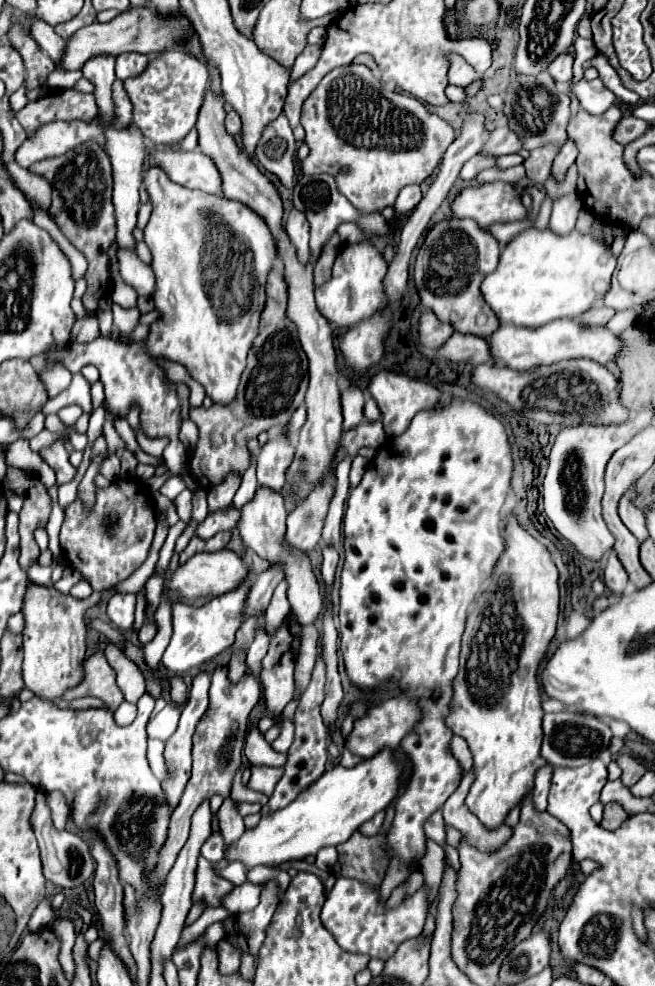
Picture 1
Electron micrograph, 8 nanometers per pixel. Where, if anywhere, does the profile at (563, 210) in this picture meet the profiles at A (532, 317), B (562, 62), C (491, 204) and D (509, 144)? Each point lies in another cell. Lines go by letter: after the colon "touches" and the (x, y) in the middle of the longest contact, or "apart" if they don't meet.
A: touches (559, 233)
B: apart
C: apart
D: apart

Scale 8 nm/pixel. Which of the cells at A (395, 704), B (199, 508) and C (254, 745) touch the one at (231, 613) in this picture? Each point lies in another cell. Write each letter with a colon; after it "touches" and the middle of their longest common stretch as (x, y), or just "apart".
A: apart
B: apart
C: apart

